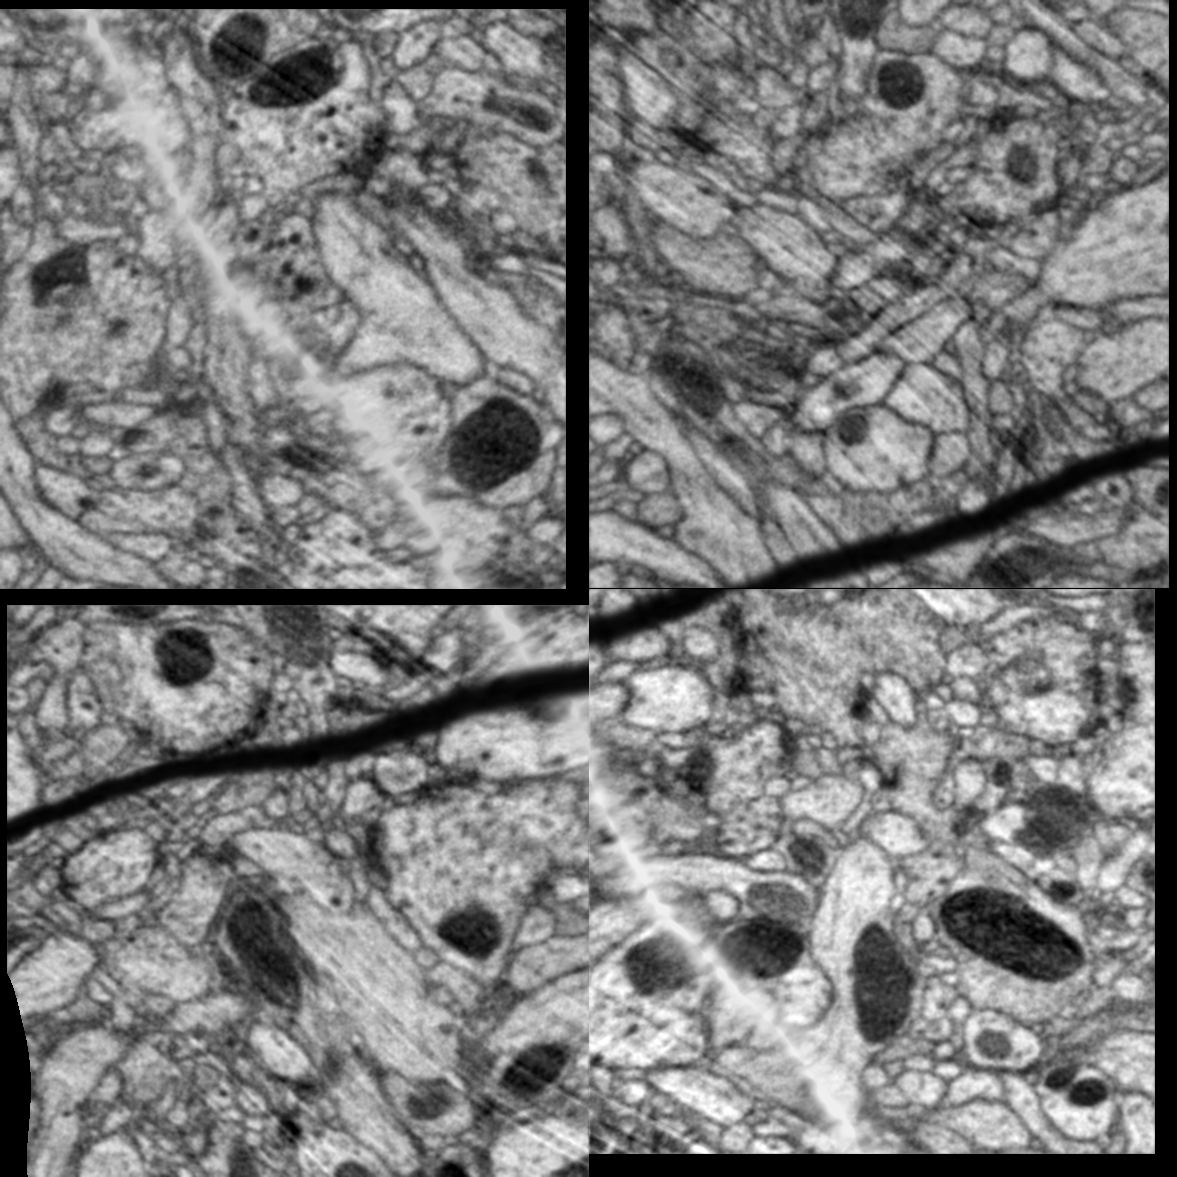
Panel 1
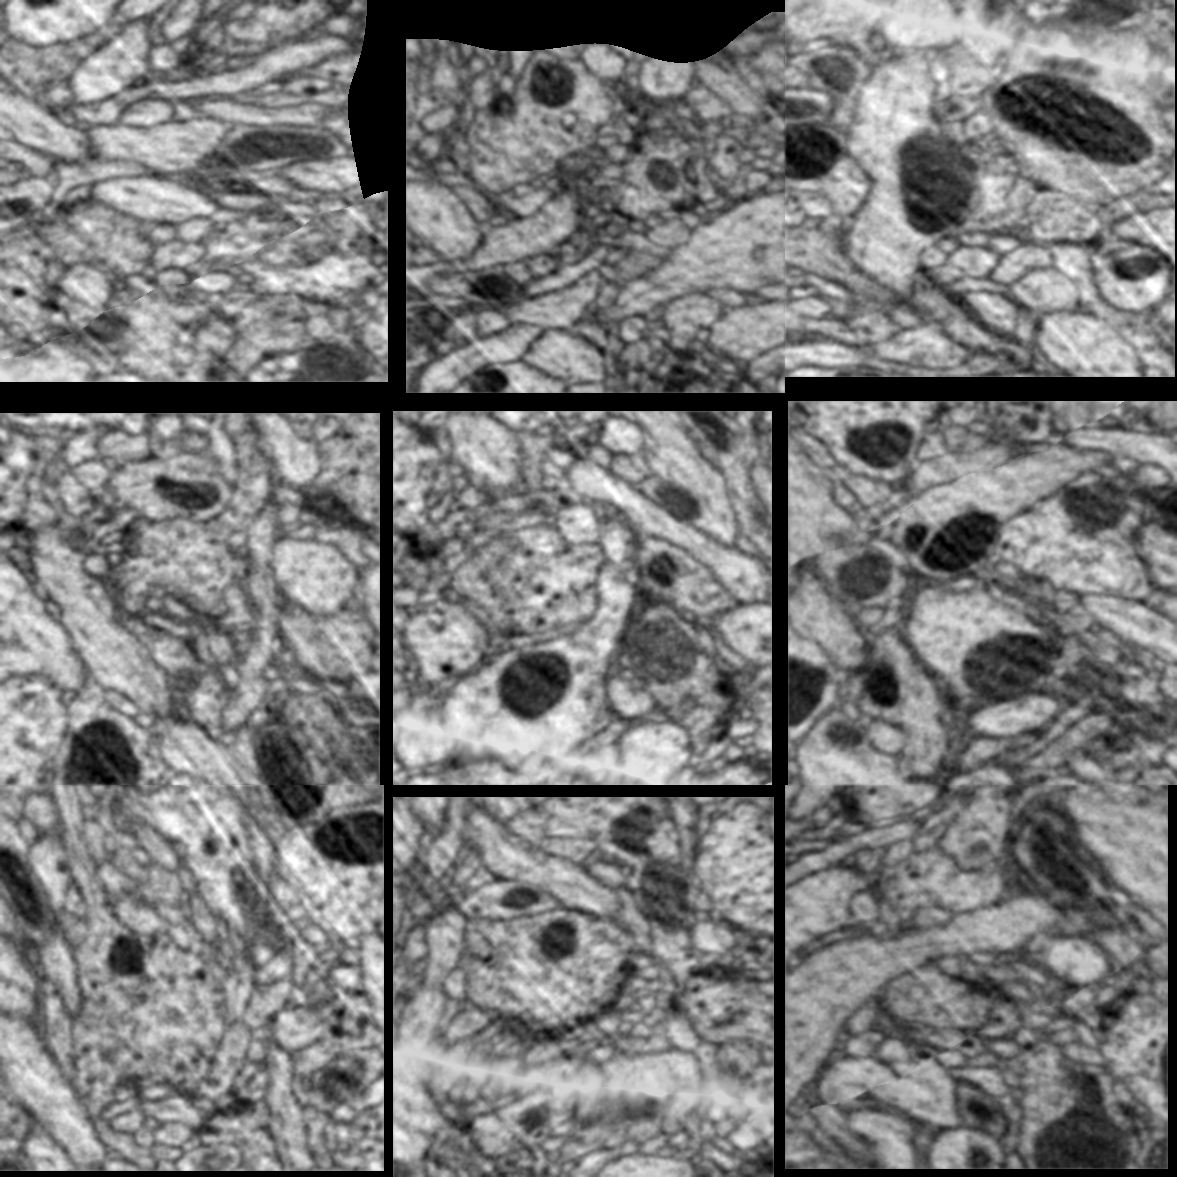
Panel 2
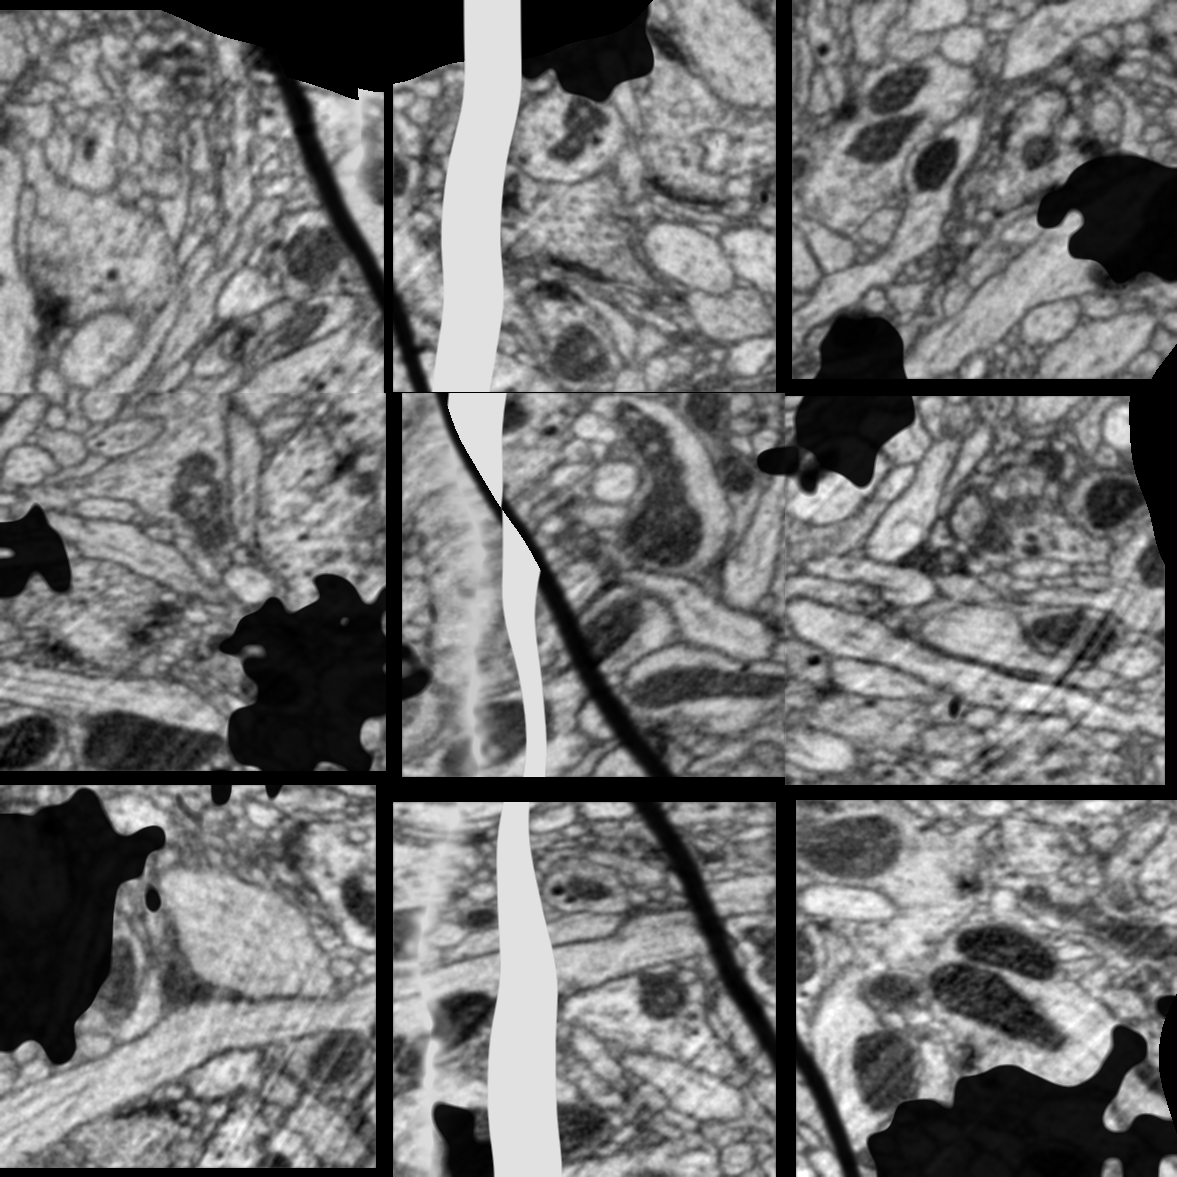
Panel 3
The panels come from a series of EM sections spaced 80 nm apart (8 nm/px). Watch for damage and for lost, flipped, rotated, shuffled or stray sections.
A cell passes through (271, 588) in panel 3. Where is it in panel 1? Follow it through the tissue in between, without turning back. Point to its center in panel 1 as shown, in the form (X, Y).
(359, 667)

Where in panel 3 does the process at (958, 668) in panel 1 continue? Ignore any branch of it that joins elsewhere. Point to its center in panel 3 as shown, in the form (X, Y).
(944, 742)

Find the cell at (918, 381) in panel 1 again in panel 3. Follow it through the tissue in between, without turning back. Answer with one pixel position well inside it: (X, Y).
(905, 437)

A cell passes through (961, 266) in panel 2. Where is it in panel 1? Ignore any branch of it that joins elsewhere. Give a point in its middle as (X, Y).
(928, 1091)

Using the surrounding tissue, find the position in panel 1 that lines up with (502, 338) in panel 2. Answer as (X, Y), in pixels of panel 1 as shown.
(856, 374)

